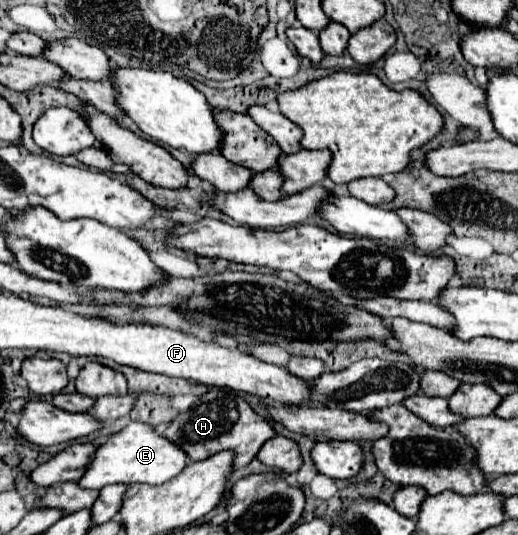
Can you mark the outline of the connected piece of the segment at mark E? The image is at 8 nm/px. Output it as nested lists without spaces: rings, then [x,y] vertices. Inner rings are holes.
[[[134,421],[96,449],[94,459],[90,461],[86,473],[78,479],[78,485],[82,489],[96,489],[96,491],[110,483],[162,485],[170,477],[178,475],[178,471],[182,471],[184,467],[186,467],[186,453],[182,453],[182,449],[178,449],[164,437],[156,435],[150,425]]]

